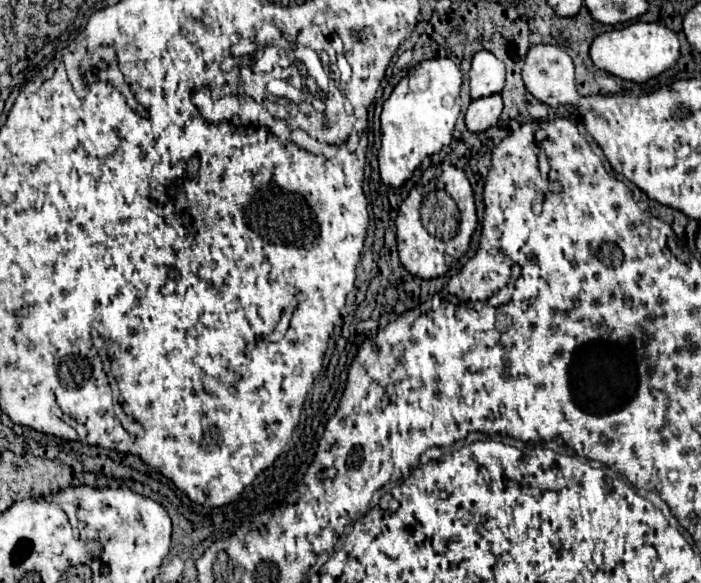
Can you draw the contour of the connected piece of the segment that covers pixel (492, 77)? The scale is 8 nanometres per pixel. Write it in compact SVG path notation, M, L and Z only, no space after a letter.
M488 50L474 54L470 68L470 96L484 98L500 94L504 88L504 64Z

